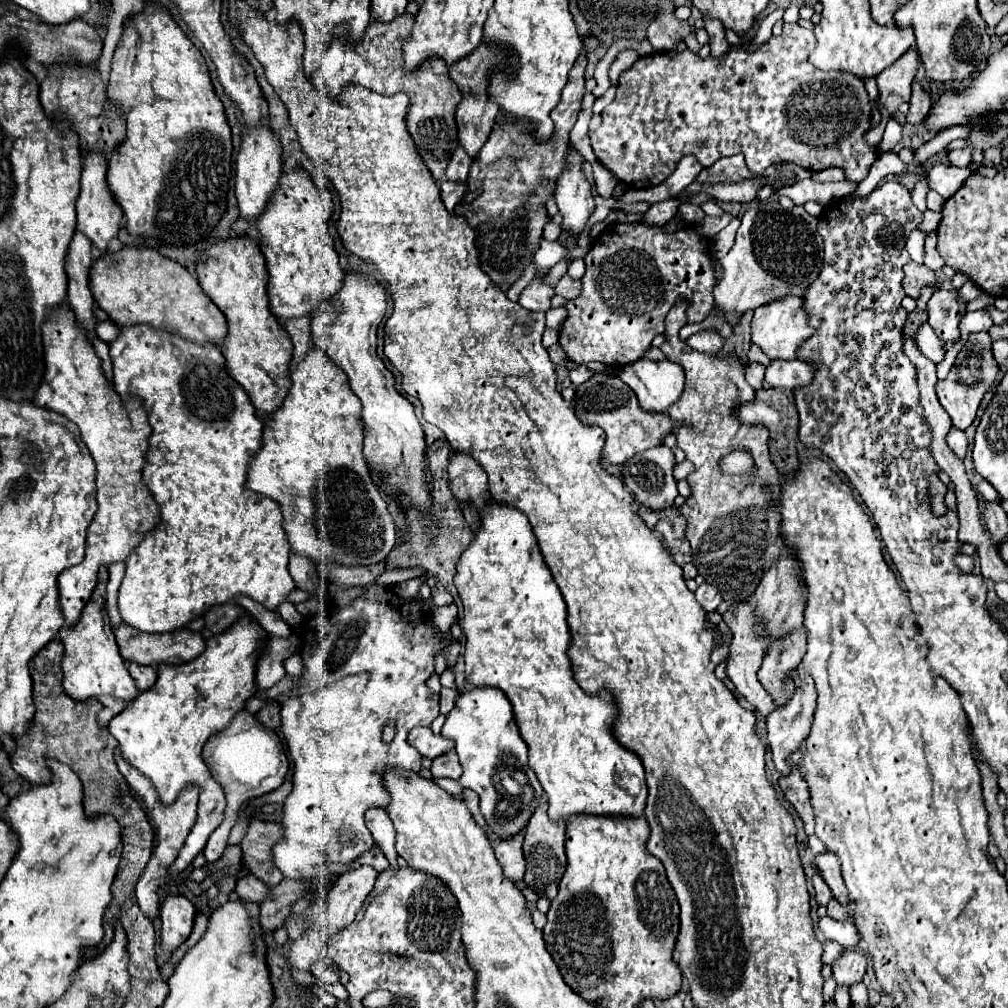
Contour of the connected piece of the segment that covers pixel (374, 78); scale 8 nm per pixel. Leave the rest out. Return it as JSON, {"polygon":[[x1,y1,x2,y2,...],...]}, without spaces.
{"polygon":[[399,15,391,23,373,21,361,39,361,43,349,43,349,39,333,39,329,49,323,53,319,61,319,69,313,75,313,83,319,89,327,89,331,97,337,97,345,85,359,83,371,91,377,91,381,95,393,95,393,93,407,93,411,97,409,115,407,115,407,127,409,133,417,145,419,155,423,157,425,165,431,169,433,177,439,179,439,175,445,171,451,151,459,145,457,139,457,127,455,127,455,107,459,103,459,89,449,77,449,67,445,63,443,71,443,59,429,57,419,69,407,71,403,61,403,39,409,35,409,27,413,23,413,15]]}

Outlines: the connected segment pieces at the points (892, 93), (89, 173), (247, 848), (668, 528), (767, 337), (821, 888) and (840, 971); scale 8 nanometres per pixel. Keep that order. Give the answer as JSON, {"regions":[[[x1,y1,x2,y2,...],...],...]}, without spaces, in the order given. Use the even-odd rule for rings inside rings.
{"regions":[[[911,47,903,57,899,57,891,67,877,75,879,85,879,101,881,105,895,115,901,103,907,103,911,97,911,83,915,79,919,67,919,53]],[[91,151,83,157,81,173,81,195,77,199,77,229,83,231,95,245,95,249,105,251,109,241,117,237,123,211,119,209,109,185,107,185,107,157,99,151]],[[251,819,249,829,241,841,243,863,247,869,265,881,269,887,277,885,283,875,273,863,271,847,283,839,283,825,281,823,267,823,259,819]],[[641,507,639,515,647,521,647,525,651,529,655,529,663,535,665,547,669,547,675,563,681,565,681,569,685,571,683,577,695,579,697,569,691,563,691,547,689,547,687,537,685,537,687,521,681,515,681,511,677,507,667,507,665,511,653,511,649,507]],[[785,295,783,299,771,301,767,305,761,305,755,309,751,327,753,327,753,343,759,345,759,349,771,359,795,359,795,351,803,339,813,335,813,329,807,323,807,317,801,311,801,299,797,295]],[[815,871,815,875,813,875,813,889,815,889,817,905,827,905,829,899,833,897,833,895,831,895,831,889,827,887,827,883,823,881,823,877,821,877,819,871]],[[851,949,843,951,839,959,835,959,833,977,841,985,853,985,857,981,863,981,865,969,867,969,867,959,863,952]]]}

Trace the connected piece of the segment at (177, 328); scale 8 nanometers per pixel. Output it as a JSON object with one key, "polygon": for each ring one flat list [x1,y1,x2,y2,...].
{"polygon":[[123,245,119,251,107,251,99,259,91,263,91,293,95,295,95,303,109,315,117,325,135,325,135,323,151,323,153,327,183,335,197,343,215,343,221,345,227,333,225,315,221,309,203,293,197,277,193,277,181,263,163,257,157,249,151,247,127,247]]}

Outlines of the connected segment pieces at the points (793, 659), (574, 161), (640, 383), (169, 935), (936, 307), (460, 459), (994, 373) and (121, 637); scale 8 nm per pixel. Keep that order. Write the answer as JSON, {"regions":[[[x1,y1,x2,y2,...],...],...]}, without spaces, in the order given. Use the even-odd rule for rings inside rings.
{"regions":[[[805,627,795,629,779,637,771,647,767,657,763,659,757,677,761,685,773,695,777,705,785,705,793,695,793,687,783,679,791,667,797,667,807,651,807,631]],[[569,147,565,161,567,165,565,171,559,175,555,199,563,215,563,233,559,241,563,241,567,245,567,251,571,251,575,247,575,235,583,231,589,215,595,209,595,197,591,193,591,183,587,181,581,167,585,157,573,147]],[[639,359,621,367,617,377,635,391,641,409,655,413,667,413,685,387,683,367,669,359]],[[169,895,161,905,161,945,165,951,175,951,193,929,195,907,183,895]],[[935,289,933,297,929,299,927,313,929,313,929,325,933,327,933,331,943,343,959,341,959,321,961,321,961,315,967,313,967,303,959,299,959,293,955,289]],[[451,451,449,453,449,487,459,501,471,501,477,509,485,505,487,499,487,475,479,463,469,453]],[[987,331,971,333,969,339,965,341,965,345,961,347,961,351,959,351,959,355,957,355,957,359,955,359,955,363,953,363,949,375,947,375,947,379,939,381,937,387,935,387,939,403,949,413,953,427,957,427,961,431,965,431,973,423,983,395,987,393,987,389,991,389,997,383,999,367,997,367,997,361,993,359,991,343,993,341,991,341]],[[121,623,115,631,115,639,121,651,121,657,125,661,135,661,141,665,157,665,157,663,185,663,195,659,203,649,205,649,205,641,197,631,191,631,187,627,179,629,179,631,171,631,171,633,143,633,137,631,133,627,129,627,127,623]]]}

